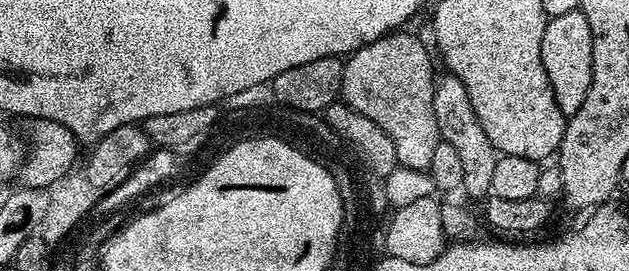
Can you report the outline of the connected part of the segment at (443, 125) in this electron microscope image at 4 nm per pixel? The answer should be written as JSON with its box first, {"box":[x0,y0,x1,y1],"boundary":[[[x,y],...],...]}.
{"box":[433,74,498,198],"boundary":[[[444,74],[435,81],[436,92],[433,94],[434,115],[437,118],[438,130],[443,143],[454,146],[458,150],[458,159],[462,162],[463,191],[472,196],[484,198],[491,193],[490,177],[494,175],[494,166],[498,159],[495,146],[486,138],[486,130],[482,130],[482,122],[474,114],[474,106],[470,106],[470,94],[466,94],[466,86],[457,76]]]}

